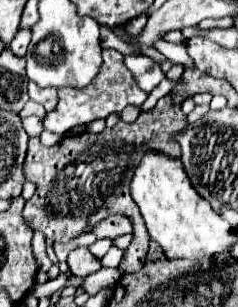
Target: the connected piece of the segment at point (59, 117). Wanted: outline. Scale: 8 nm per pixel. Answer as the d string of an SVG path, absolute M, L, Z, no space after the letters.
M103 49L103 65L95 81L91 81L91 85L83 89L61 87L57 107L43 117L43 129L63 135L75 125L87 125L95 119L105 119L109 113L121 113L127 105L141 105L145 99L147 99L147 93L141 91L133 81L129 69L123 63L123 55L115 49Z

